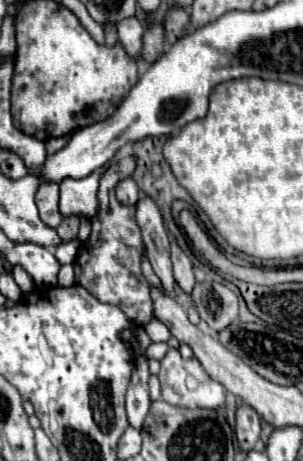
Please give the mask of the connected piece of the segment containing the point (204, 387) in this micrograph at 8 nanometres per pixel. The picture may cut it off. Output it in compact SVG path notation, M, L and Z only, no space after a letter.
M171 348L167 356L161 360L161 372L159 372L159 382L161 382L161 396L165 402L173 406L183 406L183 408L219 408L225 404L225 388L211 380L199 360L183 360L181 354Z

